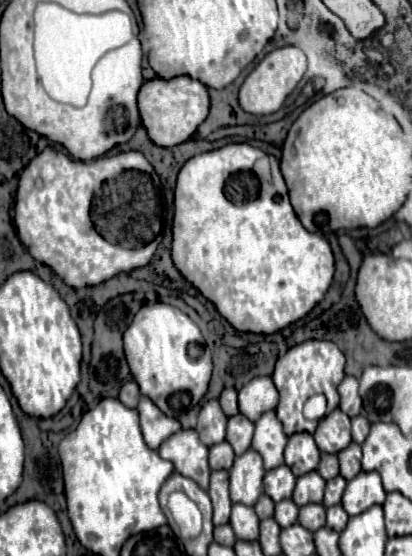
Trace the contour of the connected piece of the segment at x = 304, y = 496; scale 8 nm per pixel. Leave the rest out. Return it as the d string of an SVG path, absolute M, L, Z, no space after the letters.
M312 471L312 473L308 473L308 475L304 475L304 477L300 477L296 481L292 501L298 507L304 507L308 503L322 503L324 487L326 487L326 481L316 471Z

